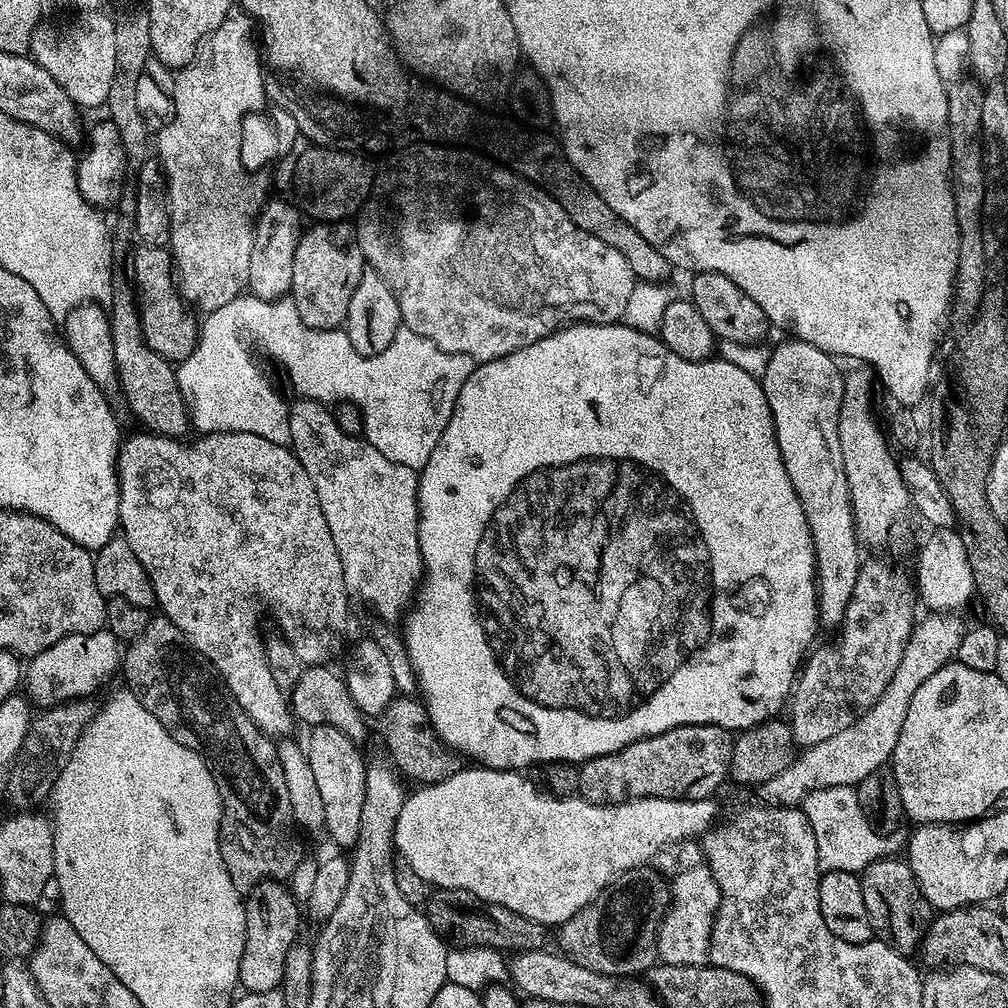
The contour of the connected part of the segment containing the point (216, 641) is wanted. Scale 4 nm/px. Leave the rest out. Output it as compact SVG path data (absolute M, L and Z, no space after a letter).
M139 430L132 437L125 439L120 446L120 457L116 460L116 473L120 479L120 511L119 531L130 542L130 550L146 570L150 582L154 586L154 594L159 611L163 615L174 618L178 630L190 642L195 652L199 652L216 670L228 692L246 710L250 719L265 734L273 738L288 738L294 725L294 717L289 697L274 682L270 675L270 666L264 653L264 640L260 636L260 612L256 608L264 607L271 612L350 612L350 593L344 584L342 562L338 554L338 546L334 546L334 538L330 538L330 526L326 526L326 514L322 514L322 502L318 502L318 490L314 490L314 482L310 482L310 474L298 462L291 447L275 444L257 434L250 433L210 433L201 435L193 444L184 444L183 439L171 436L157 436L147 430Z

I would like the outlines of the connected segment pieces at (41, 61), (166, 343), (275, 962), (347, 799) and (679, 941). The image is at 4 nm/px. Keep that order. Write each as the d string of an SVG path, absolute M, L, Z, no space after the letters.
M93 10L75 18L72 28L47 28L41 26L36 29L32 35L32 46L30 55L36 61L38 66L42 66L42 70L46 70L46 74L50 74L50 78L54 78L54 82L58 82L58 86L62 86L66 90L66 94L81 109L96 108L107 105L108 95L110 94L110 82L114 78L114 34L116 33L117 21L111 20L107 16L107 11Z
M137 247L132 256L132 276L136 279L134 290L142 309L145 333L150 334L152 350L173 364L179 364L192 354L198 344L199 323L192 319L187 303L180 294L175 275L175 264L167 247Z
M263 880L261 884L255 884L253 888L247 893L244 900L244 913L246 914L246 942L244 943L244 949L242 950L242 962L240 963L240 983L239 987L244 992L265 992L266 990L274 990L280 987L282 982L282 974L284 973L284 967L286 966L286 954L290 950L292 944L297 943L298 937L296 936L300 932L300 912L302 916L302 908L298 901L292 896L292 889L287 883L279 880Z
M317 724L309 732L312 733L306 743L306 755L322 797L323 829L340 847L337 849L351 850L358 842L358 830L362 826L362 802L366 802L366 759L360 753L361 745L346 738L346 734L335 726Z
M699 863L693 868L684 868L676 877L671 877L672 902L668 906L664 921L660 923L660 933L658 934L658 956L665 964L698 966L709 963L708 951L710 950L712 927L716 921L716 911L720 905L720 890L718 882L712 877L711 870L708 869L707 863Z

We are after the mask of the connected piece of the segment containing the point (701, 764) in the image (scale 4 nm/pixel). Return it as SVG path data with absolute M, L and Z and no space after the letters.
M683 724L657 736L635 740L622 750L579 765L579 795L595 804L621 804L638 798L706 800L730 776L733 733L713 724Z

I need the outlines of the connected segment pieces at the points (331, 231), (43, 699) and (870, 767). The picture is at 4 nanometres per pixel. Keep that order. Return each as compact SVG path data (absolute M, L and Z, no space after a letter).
M330 220L313 225L313 228L305 227L301 231L298 250L294 250L294 282L290 299L298 310L298 318L302 318L306 326L314 330L340 328L347 321L350 298L354 298L354 290L366 271L366 261L360 249L360 241L356 238L356 229L348 220Z
M107 628L91 632L89 635L67 635L53 646L31 657L26 678L30 680L29 697L33 703L41 702L41 707L56 707L71 699L91 697L92 692L108 679L122 662L122 646L117 637Z
M932 612L925 620L915 621L910 638L906 642L906 650L902 650L902 662L898 662L898 670L894 670L894 678L890 678L890 686L853 724L846 730L838 730L834 738L826 738L826 742L818 742L818 746L803 749L778 778L770 778L770 782L762 785L765 801L775 802L780 806L800 806L814 790L830 786L860 785L870 774L881 771L891 761L894 746L898 746L898 734L902 734L902 721L906 719L906 710L910 710L910 698L918 691L918 686L930 678L930 674L938 674L942 666L953 659L952 656L960 648L966 636L966 624L959 620L959 615Z

